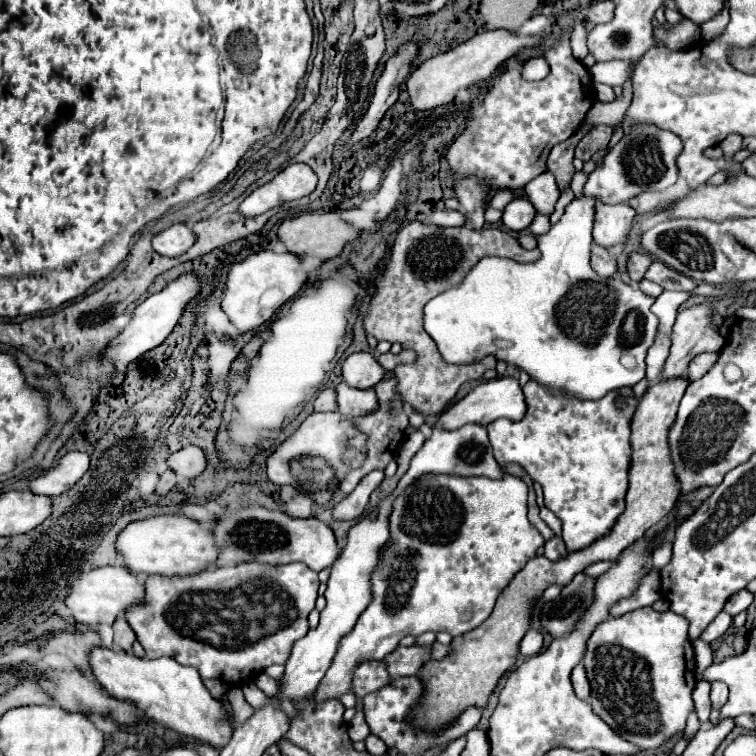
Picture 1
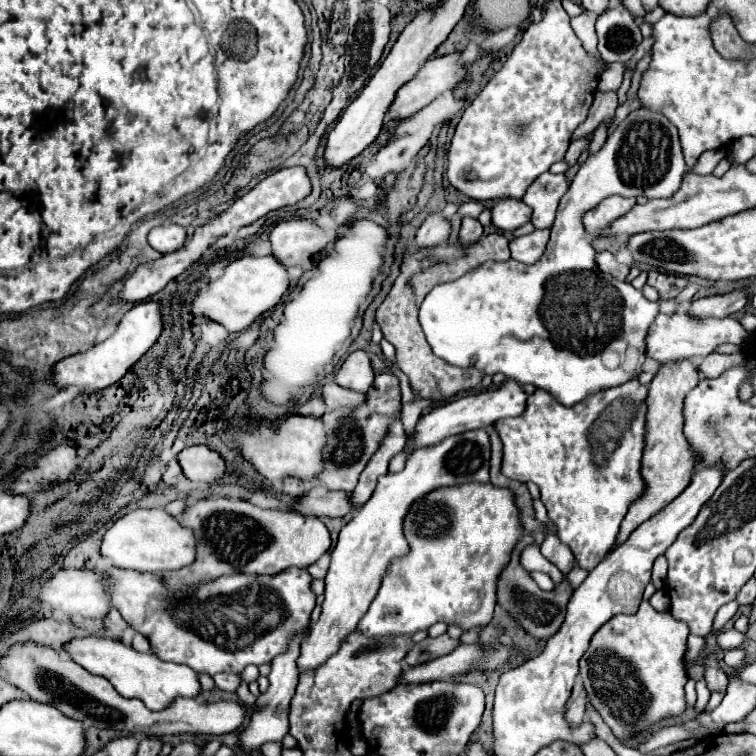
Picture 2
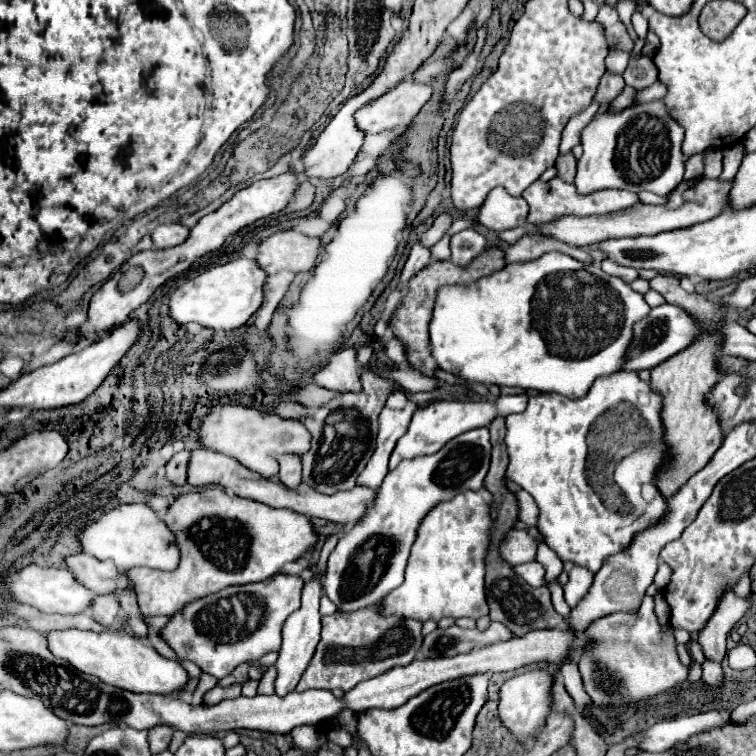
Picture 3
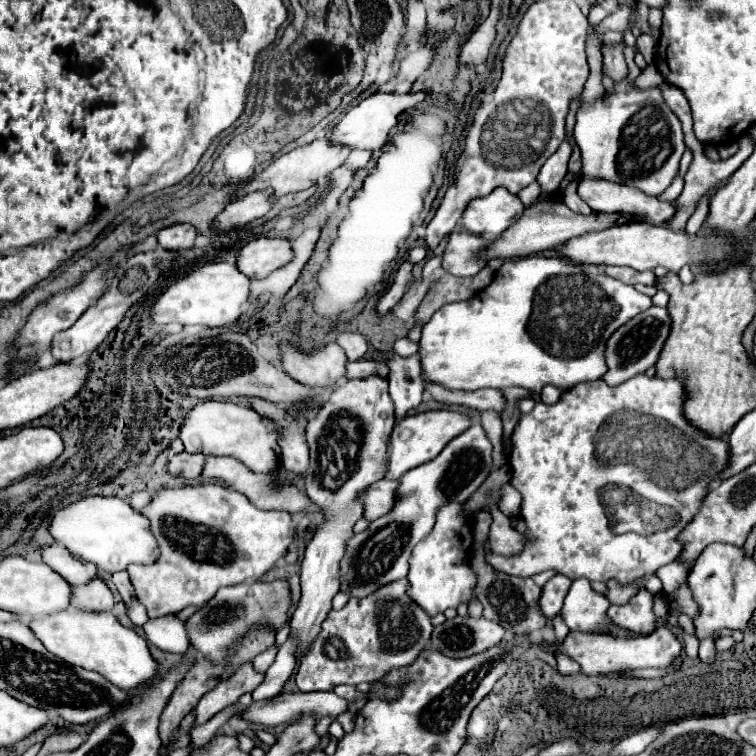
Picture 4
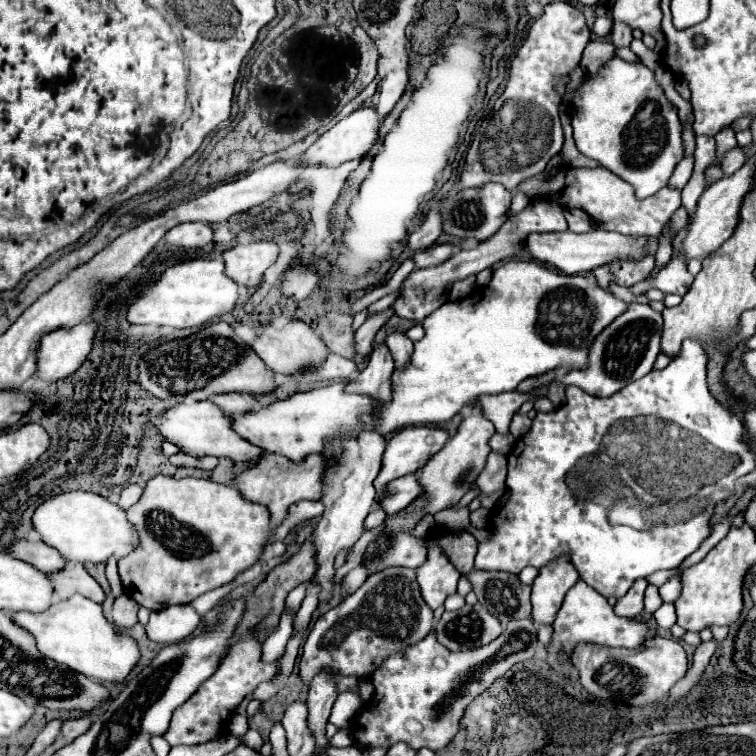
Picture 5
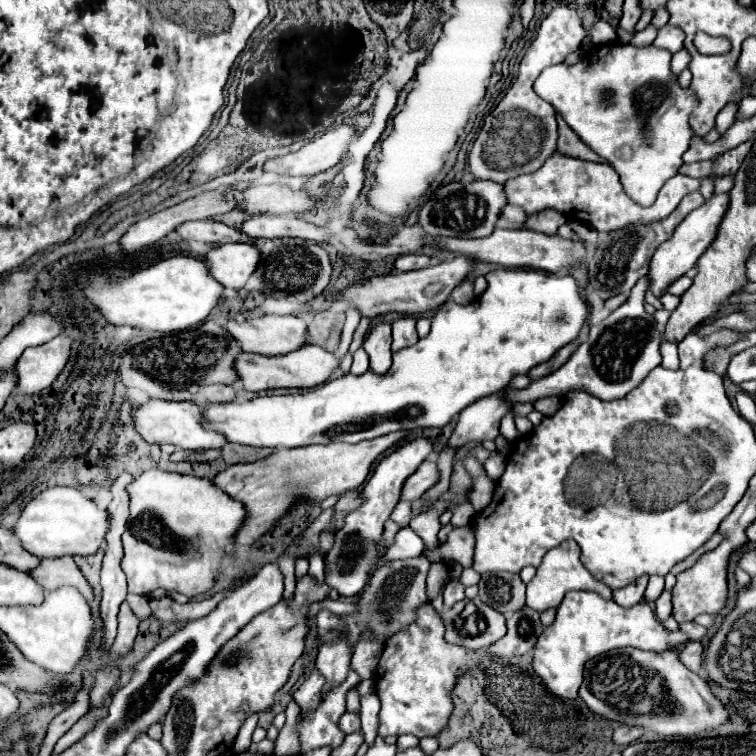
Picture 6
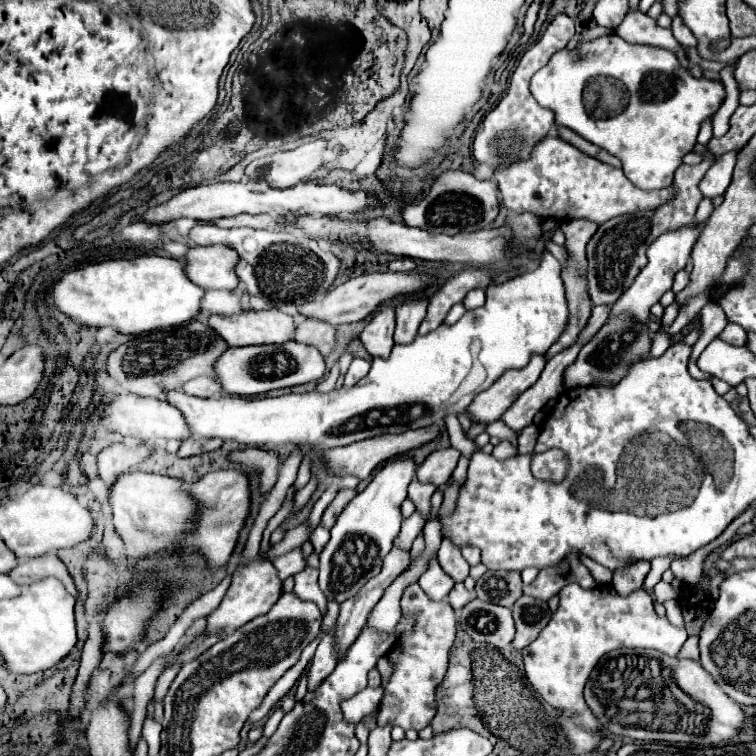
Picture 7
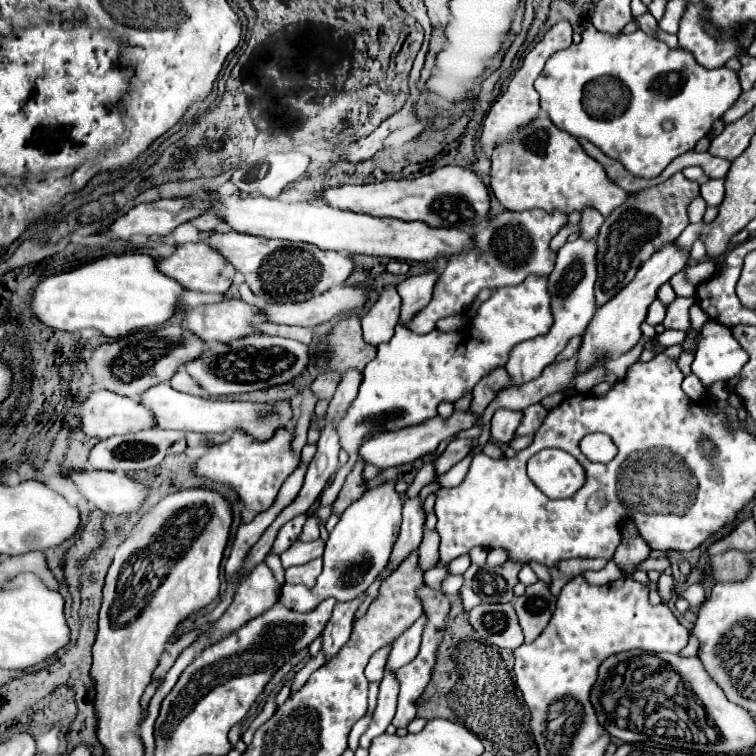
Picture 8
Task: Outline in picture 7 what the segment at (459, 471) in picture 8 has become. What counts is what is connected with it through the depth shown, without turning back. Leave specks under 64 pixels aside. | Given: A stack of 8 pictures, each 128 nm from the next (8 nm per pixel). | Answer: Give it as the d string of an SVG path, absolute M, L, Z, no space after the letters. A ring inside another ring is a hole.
M414 480L408 488L408 498L414 502L414 506L418 508L418 512L422 514L424 520L430 518L430 510L432 510L430 496L432 496L432 492L434 492L432 484L420 484L418 480Z

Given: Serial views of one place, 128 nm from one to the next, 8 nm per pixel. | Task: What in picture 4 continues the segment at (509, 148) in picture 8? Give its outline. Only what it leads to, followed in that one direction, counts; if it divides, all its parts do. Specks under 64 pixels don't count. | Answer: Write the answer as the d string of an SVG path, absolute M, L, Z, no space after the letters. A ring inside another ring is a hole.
M582 178L578 184L578 196L594 212L632 212L648 216L652 224L662 224L666 218L674 216L674 204L616 182Z

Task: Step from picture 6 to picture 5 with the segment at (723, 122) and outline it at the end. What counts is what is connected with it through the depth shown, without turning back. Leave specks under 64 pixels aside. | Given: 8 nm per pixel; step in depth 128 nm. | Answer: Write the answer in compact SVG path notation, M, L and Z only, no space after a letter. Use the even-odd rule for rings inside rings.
M724 128L720 130L716 136L716 148L718 148L718 158L714 160L714 164L720 164L722 162L722 154L730 148L736 146L736 138L734 138L734 130L732 128Z

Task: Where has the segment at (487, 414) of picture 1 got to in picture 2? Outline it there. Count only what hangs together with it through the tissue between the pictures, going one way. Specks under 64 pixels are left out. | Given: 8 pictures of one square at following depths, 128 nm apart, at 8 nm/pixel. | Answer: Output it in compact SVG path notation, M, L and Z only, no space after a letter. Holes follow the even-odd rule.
M508 380L504 386L498 389L483 390L474 395L442 404L434 410L430 410L428 414L424 414L416 426L416 434L414 434L414 446L432 446L438 444L440 440L444 440L446 436L454 436L454 434L462 434L468 430L478 430L478 428L488 428L492 426L496 420L500 418L508 418L508 416L520 416L526 410L526 392L520 388L518 382Z

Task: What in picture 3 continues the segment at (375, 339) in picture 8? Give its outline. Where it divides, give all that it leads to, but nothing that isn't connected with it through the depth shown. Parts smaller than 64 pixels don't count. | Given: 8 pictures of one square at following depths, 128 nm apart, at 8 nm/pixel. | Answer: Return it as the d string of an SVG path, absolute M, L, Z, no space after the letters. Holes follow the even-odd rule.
M367 368L362 371L360 380L364 386L362 392L344 392L328 404L312 410L312 414L304 420L304 426L312 434L312 448L302 458L302 476L308 486L322 494L336 494L356 486L358 474L364 470L376 448L378 414L382 412L390 392L400 388L396 382L388 382ZM314 576L314 580L306 582L304 590L302 590L302 606L300 610L296 610L284 624L282 628L282 648L278 652L278 660L276 660L276 682L274 682L274 690L276 696L286 696L288 692L292 692L300 680L300 676L304 674L308 662L314 656L316 644L320 642L320 612L318 612L318 602L322 596L322 580L318 580L318 576Z

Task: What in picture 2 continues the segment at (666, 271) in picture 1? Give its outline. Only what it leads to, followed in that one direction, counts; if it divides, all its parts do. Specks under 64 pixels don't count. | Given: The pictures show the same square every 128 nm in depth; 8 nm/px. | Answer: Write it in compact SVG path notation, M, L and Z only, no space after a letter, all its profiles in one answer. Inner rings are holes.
M656 270L648 272L648 284L654 286L662 298L672 298L676 296L676 288L680 288L680 284L676 284L676 276L674 274L662 274Z

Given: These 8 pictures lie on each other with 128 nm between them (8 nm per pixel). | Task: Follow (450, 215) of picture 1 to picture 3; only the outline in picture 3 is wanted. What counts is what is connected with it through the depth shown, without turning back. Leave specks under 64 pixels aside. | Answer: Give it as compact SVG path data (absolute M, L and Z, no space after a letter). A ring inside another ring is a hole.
M416 242L416 244L412 246L410 256L408 256L408 262L406 262L404 270L402 270L402 276L400 276L400 284L398 284L398 288L402 288L402 286L404 286L404 284L416 274L416 270L424 268L430 260L432 260L432 256L430 256L430 248L426 248L426 246L422 246L420 242Z

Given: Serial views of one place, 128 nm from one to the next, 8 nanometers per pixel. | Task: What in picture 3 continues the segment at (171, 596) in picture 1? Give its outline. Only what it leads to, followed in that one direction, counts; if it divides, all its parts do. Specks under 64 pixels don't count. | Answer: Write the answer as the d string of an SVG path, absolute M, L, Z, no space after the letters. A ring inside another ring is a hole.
M76 554L66 558L66 568L94 594L114 594L134 592L134 584L128 578L128 572L118 570L112 562L96 560L88 554ZM274 574L264 582L228 586L172 614L160 636L178 654L178 660L190 660L202 672L224 678L240 664L254 664L264 654L280 650L280 630L286 618L300 608L302 588L304 580L292 574Z

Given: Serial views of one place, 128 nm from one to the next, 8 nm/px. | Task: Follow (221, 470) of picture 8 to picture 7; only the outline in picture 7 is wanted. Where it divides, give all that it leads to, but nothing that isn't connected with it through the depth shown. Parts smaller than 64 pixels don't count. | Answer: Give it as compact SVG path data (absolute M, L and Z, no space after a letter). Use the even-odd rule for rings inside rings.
M246 448L246 450L238 450L230 454L232 462L242 462L242 464L252 464L254 468L258 468L260 472L260 492L268 494L276 480L278 480L278 466L280 466L280 458L272 452L264 452L264 450L256 450L256 448Z

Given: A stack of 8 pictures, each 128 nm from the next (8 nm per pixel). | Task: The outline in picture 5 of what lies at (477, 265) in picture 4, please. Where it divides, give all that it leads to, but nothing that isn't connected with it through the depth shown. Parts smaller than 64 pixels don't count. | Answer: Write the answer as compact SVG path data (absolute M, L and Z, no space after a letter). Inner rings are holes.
M436 244L432 248L416 252L412 258L416 262L416 268L426 268L426 266L436 266L446 262L454 254L454 244ZM468 276L464 280L456 281L449 291L449 300L462 300L464 296L468 296L474 282L476 282L476 276Z

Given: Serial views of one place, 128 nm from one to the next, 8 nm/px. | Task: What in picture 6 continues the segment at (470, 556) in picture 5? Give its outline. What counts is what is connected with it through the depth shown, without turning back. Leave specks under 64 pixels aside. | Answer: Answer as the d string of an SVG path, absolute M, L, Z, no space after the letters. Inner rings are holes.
M402 528L398 534L396 534L396 540L394 544L390 546L390 550L384 554L382 563L378 561L377 567L381 567L384 564L384 560L400 560L400 558L414 558L414 556L420 556L424 550L424 540L412 530L412 528Z

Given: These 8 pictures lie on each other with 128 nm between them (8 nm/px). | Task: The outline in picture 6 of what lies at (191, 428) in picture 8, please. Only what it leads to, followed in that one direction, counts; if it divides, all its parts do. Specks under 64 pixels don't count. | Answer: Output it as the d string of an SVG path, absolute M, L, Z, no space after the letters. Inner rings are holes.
M500 268L486 274L486 280L488 288L480 296L480 302L474 298L470 304L460 306L448 300L434 314L430 334L418 340L414 346L394 354L394 364L386 376L374 372L364 372L360 376L346 374L302 394L258 396L246 402L202 406L204 426L222 432L228 442L270 448L298 448L330 442L354 444L398 430L446 426L472 402L504 392L516 374L526 374L530 368L548 362L560 348L574 342L588 322L590 306L582 298L580 286L570 274L548 274L528 268Z

